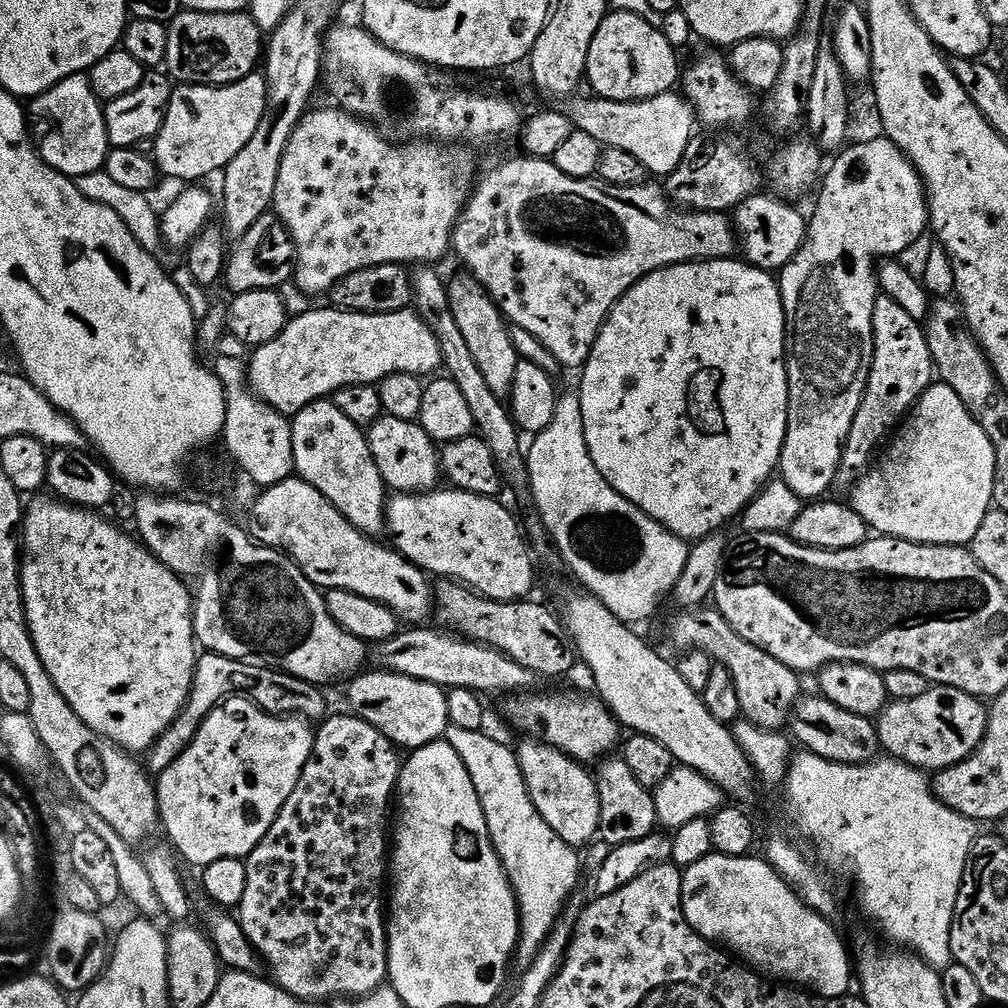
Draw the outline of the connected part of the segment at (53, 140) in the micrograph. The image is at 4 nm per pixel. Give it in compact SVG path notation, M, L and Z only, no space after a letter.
M87 75L71 76L58 82L27 105L26 119L31 139L36 139L35 151L63 176L81 178L94 175L99 168L101 171L107 165L110 151L104 109Z

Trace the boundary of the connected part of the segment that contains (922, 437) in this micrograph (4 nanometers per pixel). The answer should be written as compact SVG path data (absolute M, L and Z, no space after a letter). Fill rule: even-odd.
M936 382L927 388L879 460L857 479L861 480L850 499L851 507L862 514L873 533L915 544L971 545L978 526L982 526L982 518L990 510L988 495L991 497L996 490L996 451L986 430L969 414L968 407L949 384Z

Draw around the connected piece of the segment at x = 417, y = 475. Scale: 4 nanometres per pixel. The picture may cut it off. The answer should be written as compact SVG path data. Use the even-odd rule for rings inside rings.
M381 414L367 426L366 435L378 474L382 474L385 485L393 493L431 492L441 483L438 445L422 430L419 422Z

